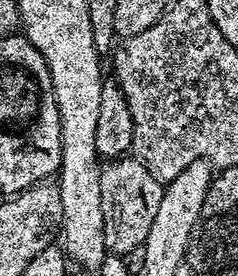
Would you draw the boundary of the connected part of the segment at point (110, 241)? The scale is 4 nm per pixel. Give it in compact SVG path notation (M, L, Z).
M130 155L109 162L101 170L99 181L103 245L107 254L127 257L136 247L143 245L148 237L148 231L160 205L163 188L145 166Z

